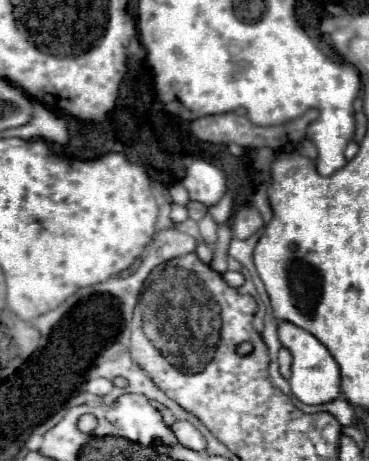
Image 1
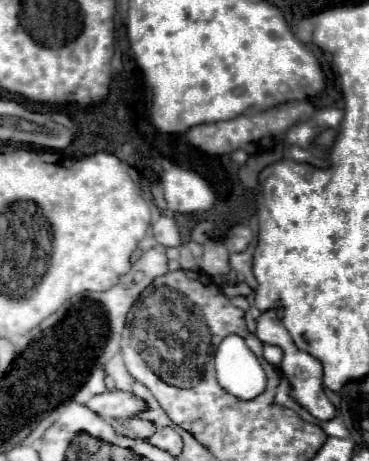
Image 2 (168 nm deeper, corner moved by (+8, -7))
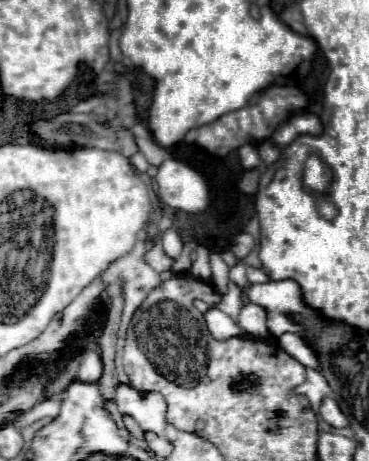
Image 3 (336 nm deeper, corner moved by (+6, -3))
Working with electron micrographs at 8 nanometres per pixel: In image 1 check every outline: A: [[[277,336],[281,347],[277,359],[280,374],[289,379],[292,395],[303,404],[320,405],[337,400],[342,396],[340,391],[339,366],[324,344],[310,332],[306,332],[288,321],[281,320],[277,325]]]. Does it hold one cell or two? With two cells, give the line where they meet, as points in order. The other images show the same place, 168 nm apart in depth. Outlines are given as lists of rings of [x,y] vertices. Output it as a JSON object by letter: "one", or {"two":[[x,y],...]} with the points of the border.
{"A":{"two":[[281,347],[284,347],[290,353],[292,359],[289,379]]}}

